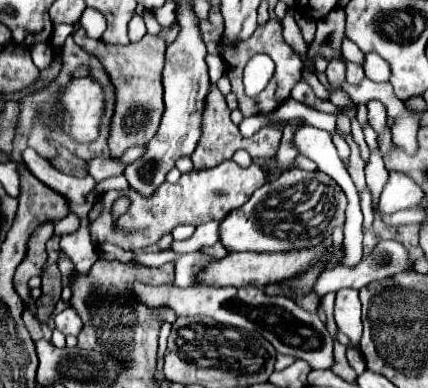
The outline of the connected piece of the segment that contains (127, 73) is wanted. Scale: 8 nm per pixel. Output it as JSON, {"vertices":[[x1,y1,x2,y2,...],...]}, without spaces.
{"vertices":[[79,29,73,35,75,43,85,49,87,53,95,55,107,75,111,77,111,83,115,87,115,111,111,117,109,137,107,145,111,151,111,157,119,157,129,147,143,147,145,141,149,141,157,129,163,115,163,85,161,85,161,69,163,69,163,57,165,57,165,37,163,35,151,35,147,33,141,41,129,43,129,45,107,45,103,41,89,39,83,29]]}

